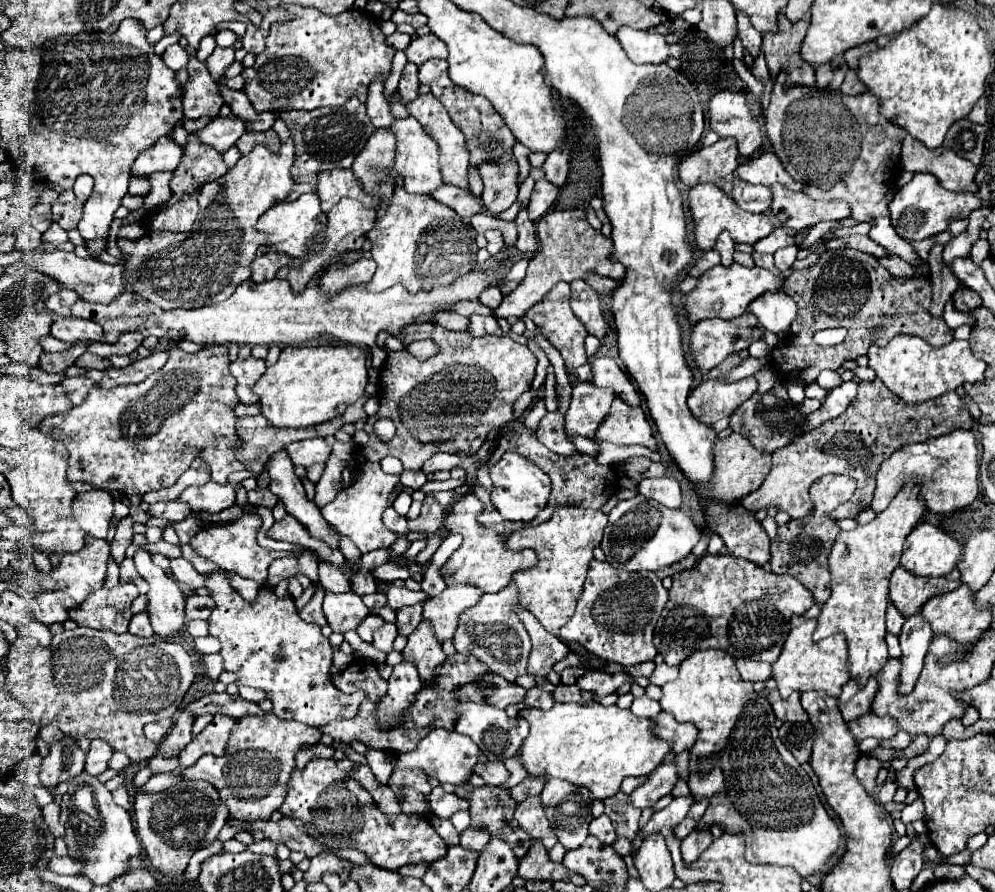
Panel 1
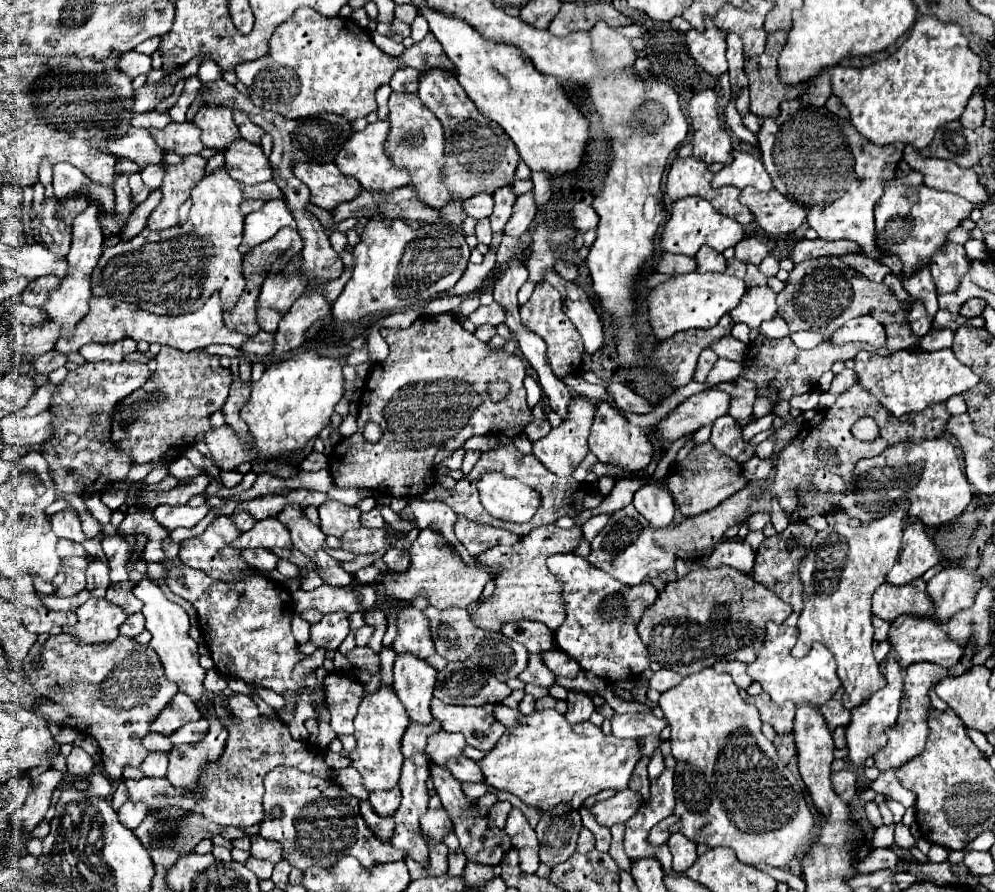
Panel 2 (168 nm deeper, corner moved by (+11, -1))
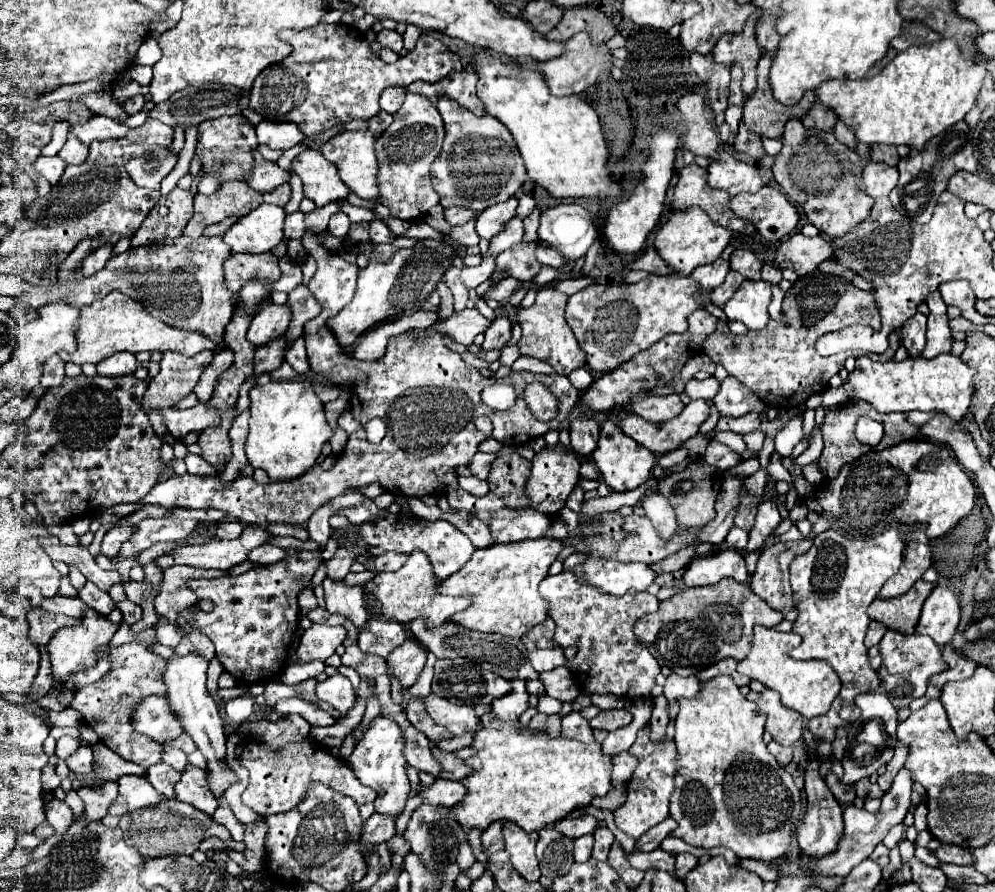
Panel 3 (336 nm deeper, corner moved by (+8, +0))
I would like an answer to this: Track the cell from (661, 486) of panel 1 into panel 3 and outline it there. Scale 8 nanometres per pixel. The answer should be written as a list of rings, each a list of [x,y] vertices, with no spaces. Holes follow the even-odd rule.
[[[648,493],[642,499],[642,509],[662,537],[670,537],[676,533],[676,529],[678,529],[676,513],[674,513],[670,501],[662,493]]]

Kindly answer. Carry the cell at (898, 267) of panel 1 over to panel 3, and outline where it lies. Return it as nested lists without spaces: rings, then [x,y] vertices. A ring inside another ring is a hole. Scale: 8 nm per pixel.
[[[826,259],[826,261],[820,265],[820,271],[832,273],[832,275],[840,275],[840,277],[844,277],[844,279],[848,279],[848,281],[852,281],[854,275],[856,275],[852,269],[846,269],[844,265],[838,265],[836,259]]]

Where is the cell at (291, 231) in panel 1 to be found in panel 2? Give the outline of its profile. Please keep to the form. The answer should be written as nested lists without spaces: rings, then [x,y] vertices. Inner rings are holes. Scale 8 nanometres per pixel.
[[[269,200],[259,210],[245,216],[243,242],[239,246],[241,254],[247,254],[253,246],[273,238],[283,226],[295,226],[295,218],[291,216],[287,204],[283,200]]]

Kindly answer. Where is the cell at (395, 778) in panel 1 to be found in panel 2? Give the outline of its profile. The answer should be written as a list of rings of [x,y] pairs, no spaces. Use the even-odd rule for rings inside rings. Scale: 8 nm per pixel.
[[[395,786],[393,790],[387,790],[387,792],[375,792],[375,794],[371,794],[369,802],[371,802],[375,814],[393,816],[401,802],[401,790],[399,790],[399,786]]]

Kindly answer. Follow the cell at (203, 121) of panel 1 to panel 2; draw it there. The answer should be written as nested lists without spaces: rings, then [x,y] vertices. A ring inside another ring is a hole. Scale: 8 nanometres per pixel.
[[[145,112],[145,114],[135,114],[131,118],[131,126],[137,128],[165,128],[171,122],[167,112]]]

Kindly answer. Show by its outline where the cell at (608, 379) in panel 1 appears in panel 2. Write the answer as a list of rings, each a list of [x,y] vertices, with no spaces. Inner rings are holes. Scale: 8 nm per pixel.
[[[609,382],[607,386],[609,394],[615,398],[617,406],[621,410],[627,410],[627,412],[637,412],[637,414],[647,414],[653,410],[653,404],[645,398],[645,396],[639,396],[637,392],[633,392],[629,386],[625,384],[615,384],[615,382]]]

